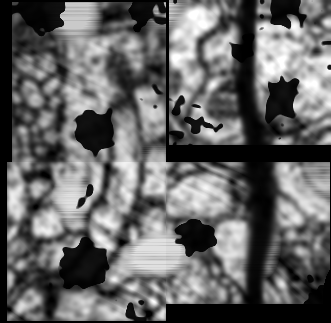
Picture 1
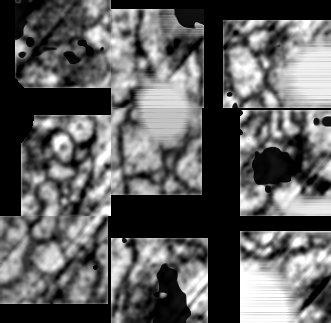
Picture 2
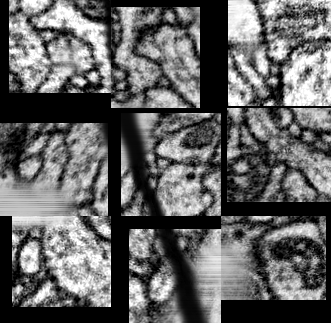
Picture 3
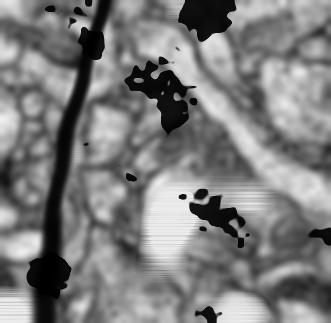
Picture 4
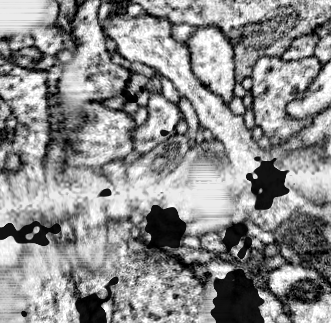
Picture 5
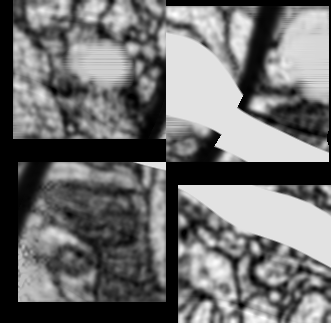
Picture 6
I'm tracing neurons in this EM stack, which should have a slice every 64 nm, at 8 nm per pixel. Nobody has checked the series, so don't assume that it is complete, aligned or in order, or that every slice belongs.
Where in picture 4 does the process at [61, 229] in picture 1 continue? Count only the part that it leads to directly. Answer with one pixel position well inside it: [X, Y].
[19, 248]

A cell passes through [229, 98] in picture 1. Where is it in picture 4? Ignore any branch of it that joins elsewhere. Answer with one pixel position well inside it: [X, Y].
[163, 150]

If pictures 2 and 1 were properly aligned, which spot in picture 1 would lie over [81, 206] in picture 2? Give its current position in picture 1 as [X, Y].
[59, 147]

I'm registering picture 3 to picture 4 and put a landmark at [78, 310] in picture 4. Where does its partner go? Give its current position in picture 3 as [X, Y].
[162, 290]

